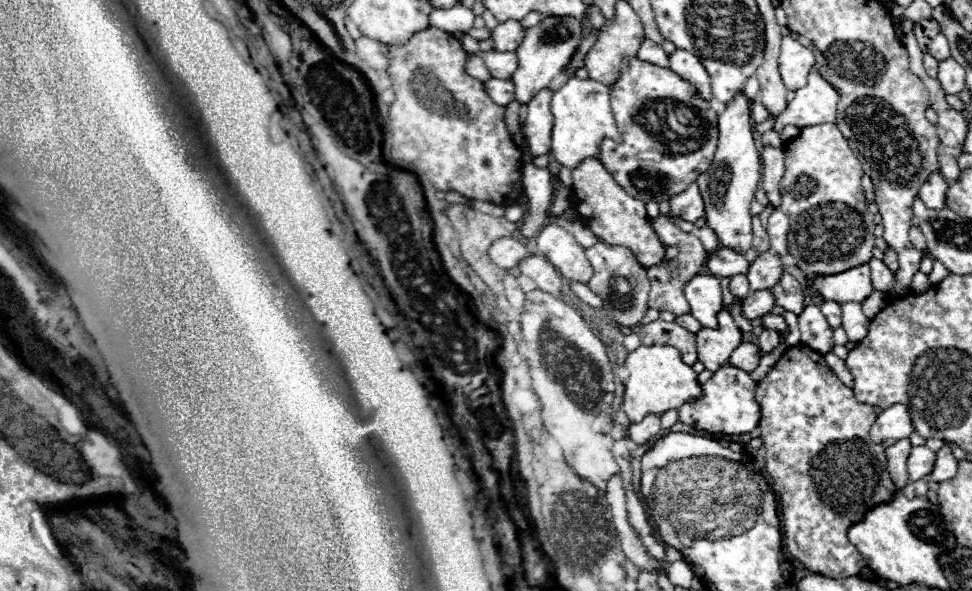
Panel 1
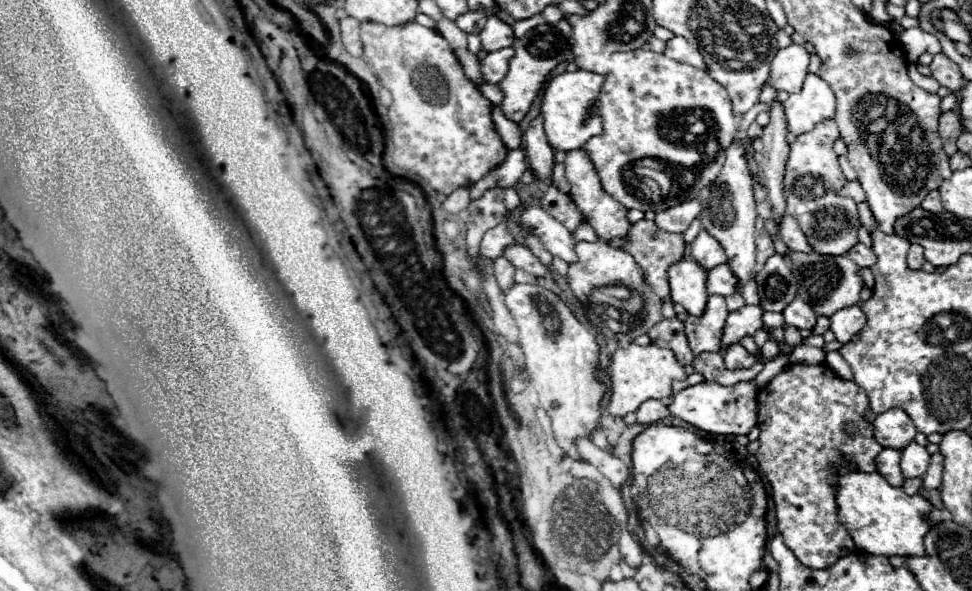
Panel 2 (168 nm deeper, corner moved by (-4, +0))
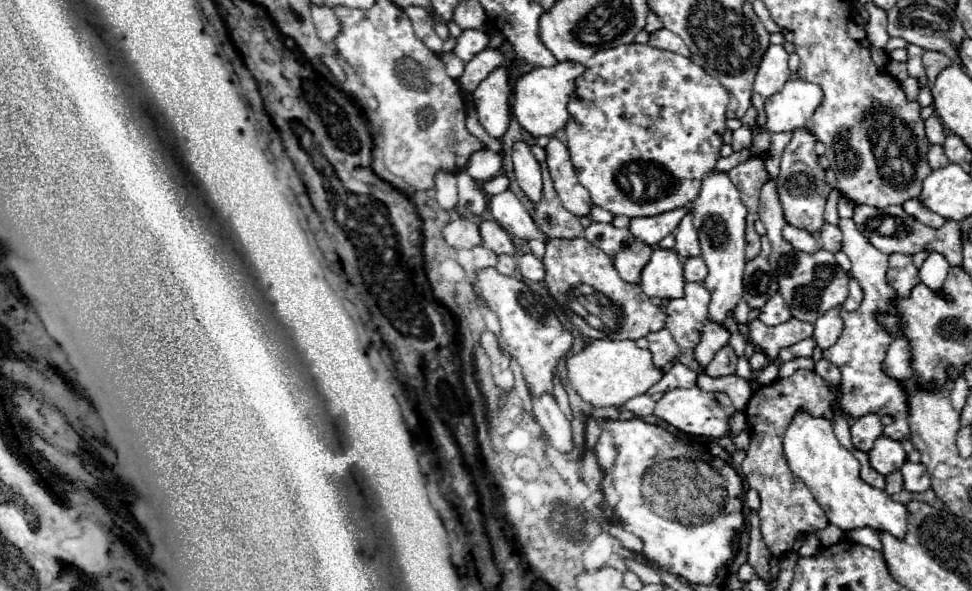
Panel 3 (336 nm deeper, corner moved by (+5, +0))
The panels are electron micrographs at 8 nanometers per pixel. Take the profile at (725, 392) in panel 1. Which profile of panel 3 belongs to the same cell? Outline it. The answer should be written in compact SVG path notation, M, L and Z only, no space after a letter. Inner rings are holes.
M693 386L689 390L671 390L665 392L663 398L655 406L655 416L665 420L667 424L693 434L693 436L709 436L709 438L721 438L729 436L729 420L737 412L731 398L725 392L705 392L699 386Z

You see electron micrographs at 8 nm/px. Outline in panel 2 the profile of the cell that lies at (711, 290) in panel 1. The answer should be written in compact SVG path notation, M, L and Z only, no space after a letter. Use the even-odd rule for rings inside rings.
M684 256L678 264L668 268L668 284L670 298L676 304L682 304L688 314L700 316L706 308L708 292L706 292L706 272L694 260Z

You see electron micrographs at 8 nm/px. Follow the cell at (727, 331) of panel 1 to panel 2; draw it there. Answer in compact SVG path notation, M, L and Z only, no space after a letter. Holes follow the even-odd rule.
M710 294L706 312L702 312L702 316L686 318L684 322L686 336L694 354L720 350L720 336L722 336L726 316L728 316L728 310L726 310L724 298Z

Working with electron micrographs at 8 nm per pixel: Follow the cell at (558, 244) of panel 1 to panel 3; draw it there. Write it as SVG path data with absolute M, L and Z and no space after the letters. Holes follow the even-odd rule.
M505 190L489 200L489 212L491 216L503 226L511 236L521 238L525 242L529 240L541 240L549 242L549 236L539 228L539 224L531 218L527 208L519 202L519 198L511 192Z

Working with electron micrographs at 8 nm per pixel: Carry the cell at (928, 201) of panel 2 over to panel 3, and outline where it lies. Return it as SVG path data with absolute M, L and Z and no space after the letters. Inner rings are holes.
M917 198L907 200L907 202L903 204L903 210L909 212L913 218L921 220L923 224L929 224L929 226L935 226L935 228L939 228L939 226L945 222L943 216L937 216L935 212L931 212L931 210L929 210L921 200L917 200Z

